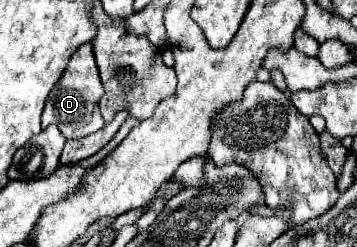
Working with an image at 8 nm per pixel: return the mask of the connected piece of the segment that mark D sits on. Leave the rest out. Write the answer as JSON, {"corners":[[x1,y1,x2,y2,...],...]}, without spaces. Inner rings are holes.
{"corners":[[93,41,81,45,69,59,69,65,57,85,51,89,43,117,41,117,41,127,45,129,47,125,57,125,59,131,65,135,65,139,81,139,85,135,91,135,99,131,105,123,99,113,99,99,103,95,103,85,99,79,99,69,93,57]]}

